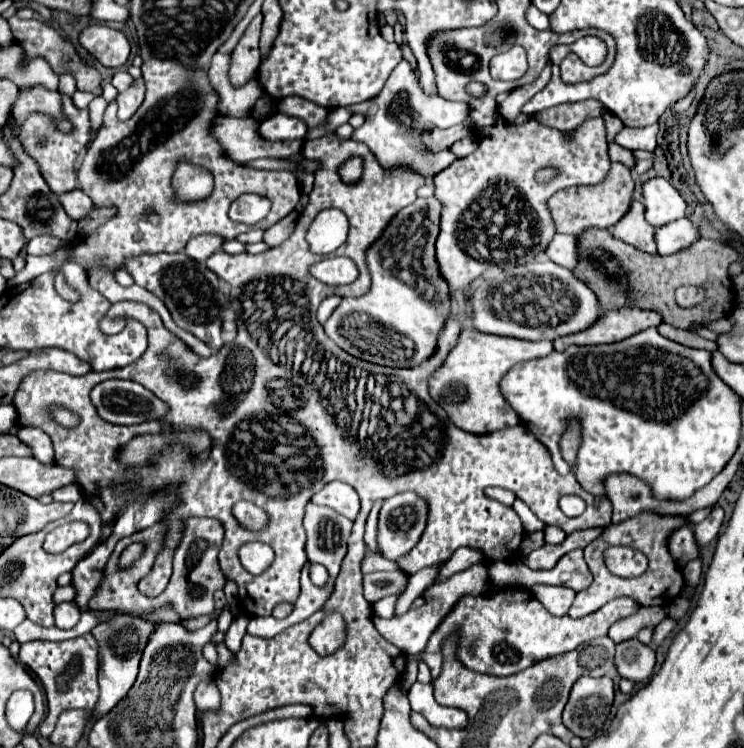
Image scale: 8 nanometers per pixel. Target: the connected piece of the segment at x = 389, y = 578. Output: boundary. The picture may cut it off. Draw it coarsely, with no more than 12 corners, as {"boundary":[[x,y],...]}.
{"boundary":[[378,571],[363,577],[363,594],[373,604],[406,589],[406,575]]}

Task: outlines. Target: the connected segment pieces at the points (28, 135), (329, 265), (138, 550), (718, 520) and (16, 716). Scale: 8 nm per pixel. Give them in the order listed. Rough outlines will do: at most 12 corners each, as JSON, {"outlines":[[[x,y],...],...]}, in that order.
{"outlines":[[[70,97],[74,125],[30,115],[20,141],[56,195],[76,189],[76,161],[92,139],[88,109]],[[332,257],[312,265],[310,273],[326,285],[356,281],[350,257]],[[132,543],[120,559],[120,567],[132,565],[144,551],[142,543]],[[716,505],[702,523],[694,525],[698,545],[718,535],[724,511]],[[16,691],[6,705],[12,729],[22,731],[34,713],[28,691]]]}

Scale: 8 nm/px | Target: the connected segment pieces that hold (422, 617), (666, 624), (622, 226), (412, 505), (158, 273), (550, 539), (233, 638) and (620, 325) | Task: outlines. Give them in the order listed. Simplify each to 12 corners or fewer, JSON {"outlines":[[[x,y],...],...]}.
{"outlines":[[[472,565],[424,591],[426,603],[400,618],[373,619],[404,654],[428,637],[466,595],[484,595],[488,567]],[[664,619],[654,629],[650,647],[656,649],[674,629],[672,619]],[[644,205],[630,211],[610,231],[640,251],[658,253]],[[404,491],[384,501],[378,545],[396,561],[422,537],[428,503]],[[184,253],[124,261],[178,327],[212,349],[228,295]],[[546,527],[546,543],[560,545],[566,533],[558,527]],[[234,617],[224,643],[230,651],[240,649],[248,617]],[[642,309],[604,313],[590,329],[554,341],[570,345],[624,341],[662,323],[660,313]]]}

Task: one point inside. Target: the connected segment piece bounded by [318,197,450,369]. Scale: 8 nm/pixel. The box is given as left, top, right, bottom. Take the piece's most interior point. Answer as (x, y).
(396, 324)

